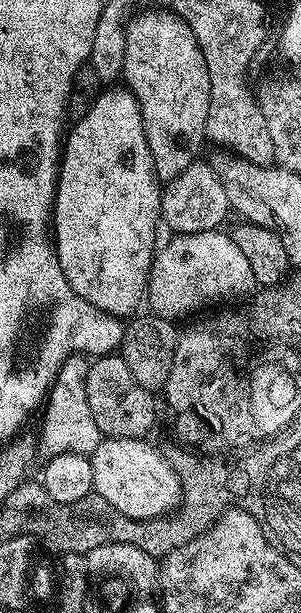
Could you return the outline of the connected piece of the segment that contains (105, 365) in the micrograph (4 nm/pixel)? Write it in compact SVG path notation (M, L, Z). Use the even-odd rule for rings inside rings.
M108 355L97 356L89 364L88 374L86 375L86 399L90 399L90 412L94 415L94 423L98 423L98 431L104 437L117 437L118 439L147 438L153 422L152 402L149 401L150 396L147 388L142 387L142 383L138 383L138 379L134 379L134 374L130 372L130 367L126 367L123 357L119 355L104 356Z

